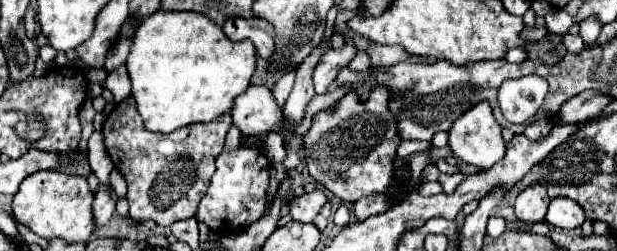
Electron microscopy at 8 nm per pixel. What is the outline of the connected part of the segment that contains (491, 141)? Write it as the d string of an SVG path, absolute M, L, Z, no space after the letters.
M480 102L478 106L474 106L474 110L468 110L466 114L462 114L462 118L458 118L458 122L454 122L454 126L450 128L450 148L462 162L476 168L492 168L504 158L506 142L488 102Z

